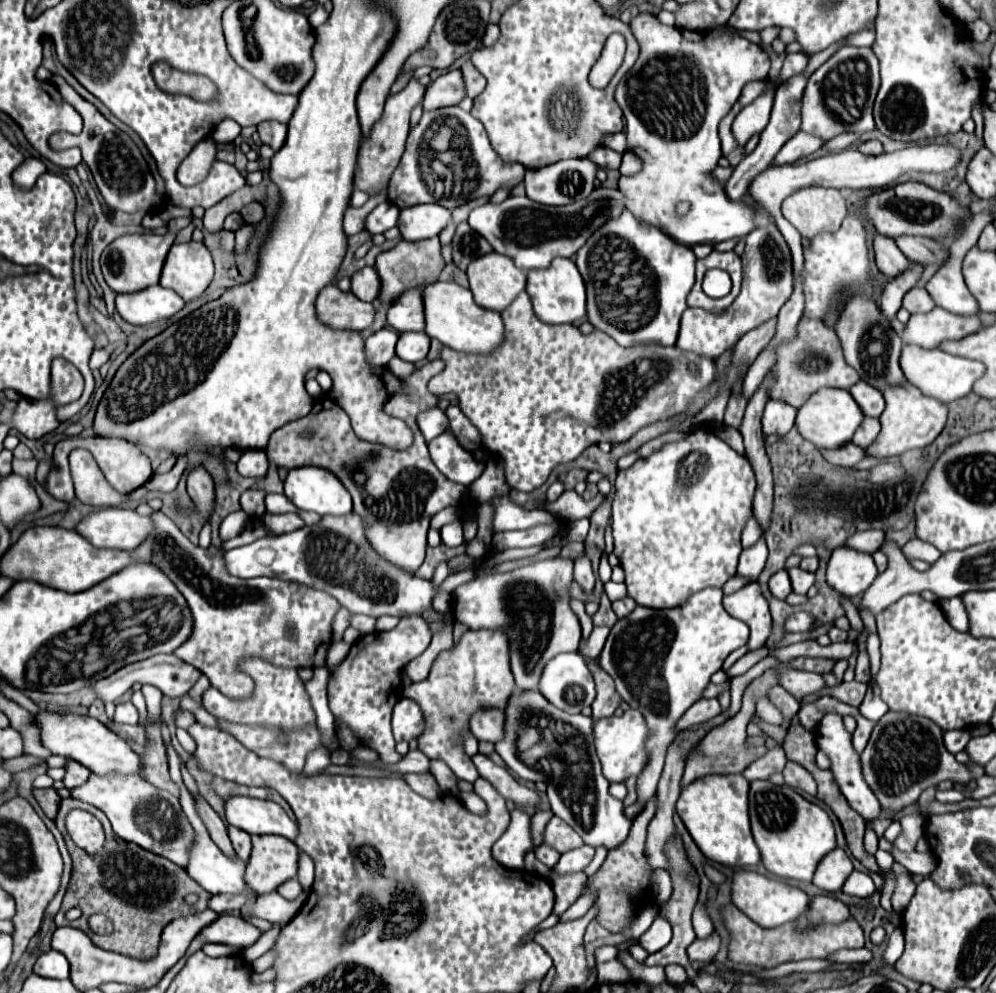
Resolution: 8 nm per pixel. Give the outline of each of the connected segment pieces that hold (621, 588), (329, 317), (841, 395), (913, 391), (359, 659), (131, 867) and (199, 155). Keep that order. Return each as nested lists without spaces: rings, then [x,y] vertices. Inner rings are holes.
[[[611,580],[605,584],[605,592],[607,592],[607,596],[609,596],[611,602],[613,602],[613,600],[619,600],[619,598],[623,598],[623,596],[627,596],[625,584],[617,584],[617,582],[611,582]]]
[[[335,284],[319,292],[317,318],[339,330],[365,330],[375,320],[375,308],[371,302],[359,300],[351,292],[341,292]]]
[[[823,388],[817,390],[797,412],[797,428],[803,434],[805,440],[813,442],[817,448],[833,450],[841,448],[851,442],[855,430],[863,422],[863,412],[849,394],[849,390],[839,390],[839,388]]]
[[[909,382],[899,384],[899,386],[887,386],[883,390],[887,408],[883,410],[879,422],[881,422],[881,434],[875,440],[875,446],[871,446],[871,450],[867,450],[869,456],[877,456],[877,458],[893,458],[893,456],[901,456],[907,450],[913,448],[925,448],[929,446],[939,432],[945,428],[947,422],[947,404],[939,402],[937,398],[925,396],[921,394],[921,390]]]
[[[401,618],[389,632],[369,634],[367,648],[359,648],[357,656],[349,656],[343,664],[331,668],[329,676],[329,706],[335,718],[349,724],[352,732],[379,754],[384,764],[399,762],[391,718],[393,706],[401,696],[401,668],[423,654],[431,642],[431,630],[421,618]]]
[[[65,798],[61,802],[55,824],[61,830],[61,834],[67,842],[67,848],[71,852],[71,858],[73,858],[71,884],[63,898],[61,910],[55,916],[57,926],[71,924],[73,928],[83,930],[93,940],[95,946],[109,950],[109,952],[125,954],[125,956],[141,960],[141,962],[147,962],[157,956],[161,932],[171,920],[207,910],[207,902],[209,902],[211,894],[207,890],[203,890],[195,880],[191,880],[191,876],[185,872],[185,868],[179,868],[173,862],[169,862],[167,858],[161,858],[149,850],[143,850],[141,846],[135,846],[135,844],[129,844],[129,842],[123,842],[121,838],[117,838],[115,832],[111,830],[107,816],[99,808],[79,802],[75,798]],[[73,808],[87,810],[101,820],[101,824],[105,828],[105,836],[107,836],[107,842],[105,842],[105,848],[101,850],[101,854],[87,854],[85,850],[79,850],[75,846],[75,842],[71,840],[71,836],[67,834],[65,816]],[[75,866],[77,866],[77,872],[75,872]],[[191,892],[199,896],[197,904],[193,904],[193,906],[185,904],[185,900],[183,900]],[[73,906],[79,906],[83,910],[83,914],[79,920],[69,922],[65,918],[65,912],[71,910]],[[93,914],[103,914],[113,922],[113,932],[109,936],[97,936],[89,928],[89,916],[93,916]]]
[[[205,138],[191,150],[191,154],[179,166],[177,180],[181,184],[201,182],[207,176],[207,170],[209,170],[213,160],[215,160],[215,142],[211,138]]]

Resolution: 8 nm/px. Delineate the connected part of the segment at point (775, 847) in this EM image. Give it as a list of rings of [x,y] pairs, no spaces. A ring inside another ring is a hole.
[[[769,780],[751,782],[749,816],[755,844],[761,850],[761,862],[779,878],[811,882],[823,856],[837,848],[835,828],[827,812],[789,786],[775,786]]]

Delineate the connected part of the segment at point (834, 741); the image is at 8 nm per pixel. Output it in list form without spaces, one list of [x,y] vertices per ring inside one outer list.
[[[827,712],[827,714],[821,718],[821,722],[815,726],[815,732],[813,732],[813,734],[815,734],[817,748],[829,756],[829,760],[831,760],[831,772],[833,772],[833,776],[835,776],[835,782],[839,784],[841,794],[847,798],[849,806],[851,806],[855,812],[863,814],[863,818],[865,818],[867,822],[873,822],[873,820],[877,818],[877,814],[879,814],[881,804],[879,804],[877,796],[871,792],[869,784],[867,784],[865,778],[863,778],[863,772],[861,772],[861,756],[859,756],[859,752],[853,748],[851,732],[843,726],[843,716],[837,714],[837,712]]]

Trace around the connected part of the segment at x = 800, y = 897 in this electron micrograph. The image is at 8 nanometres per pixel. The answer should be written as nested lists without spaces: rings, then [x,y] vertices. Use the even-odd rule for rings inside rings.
[[[741,870],[733,878],[733,902],[741,912],[745,912],[761,928],[777,928],[787,922],[799,920],[809,910],[811,898],[803,890],[793,888],[785,882],[771,880],[767,876],[757,874],[757,872]]]

